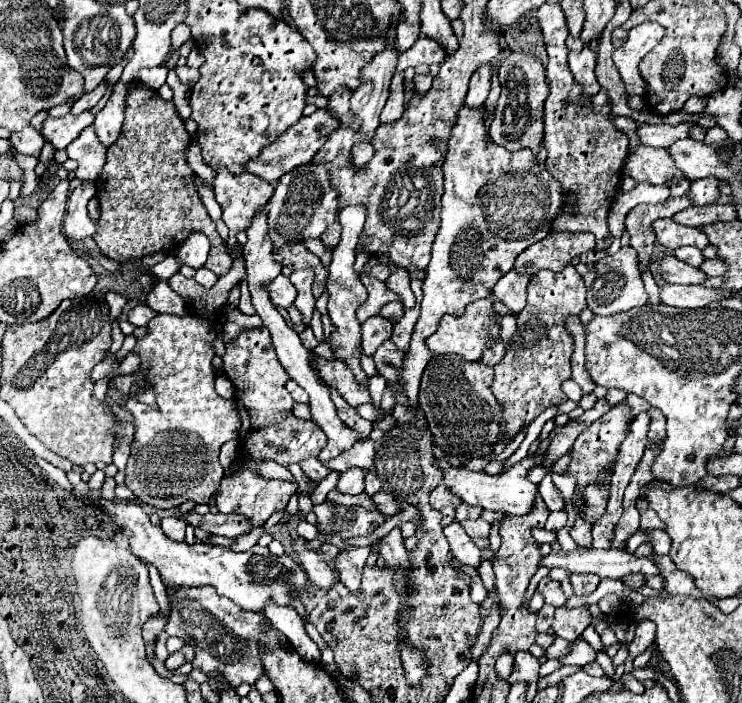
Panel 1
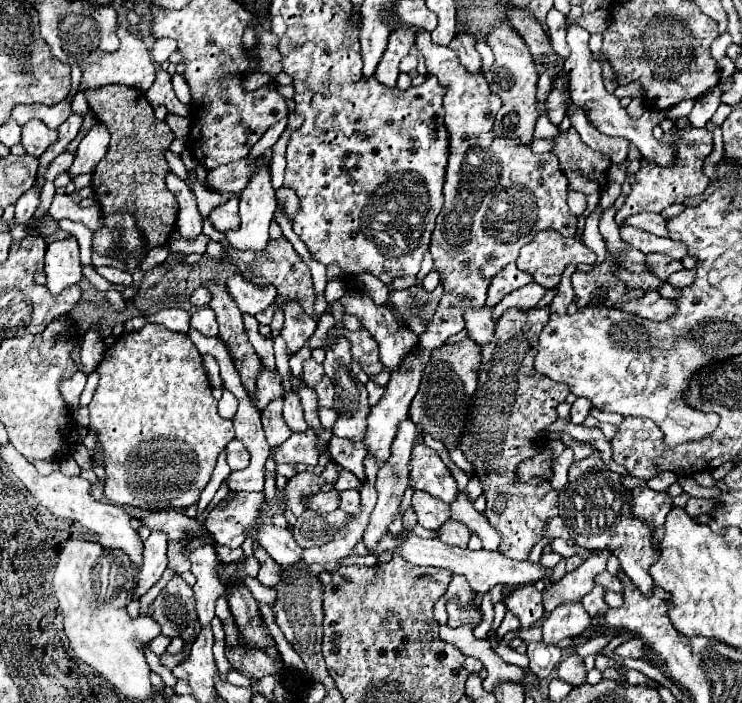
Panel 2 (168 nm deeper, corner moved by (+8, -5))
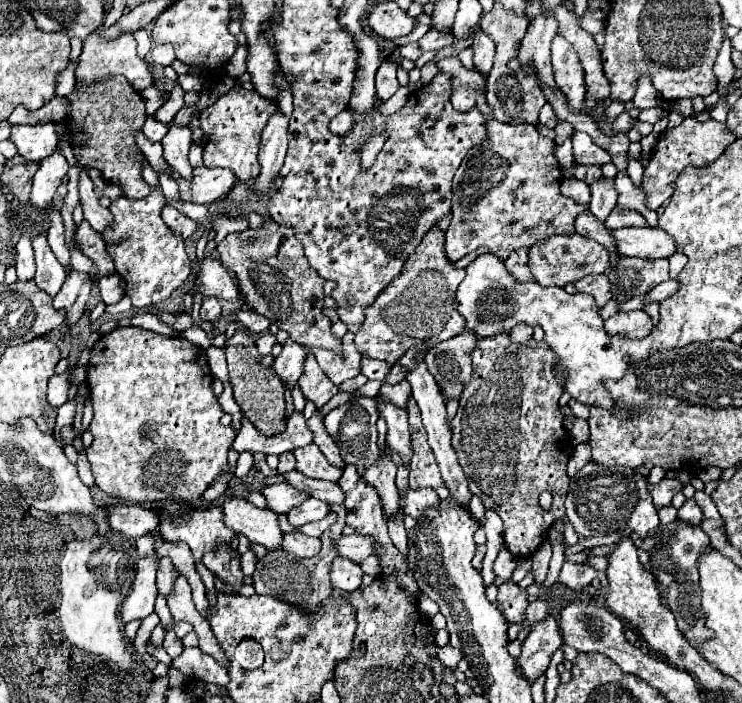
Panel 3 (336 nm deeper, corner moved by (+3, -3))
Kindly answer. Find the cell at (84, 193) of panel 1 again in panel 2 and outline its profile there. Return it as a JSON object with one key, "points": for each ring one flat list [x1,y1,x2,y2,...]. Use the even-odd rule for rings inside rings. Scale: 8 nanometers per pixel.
{"points":[[71,236,69,240,51,242,45,252,45,274,47,288,53,296,61,294,65,288,79,284,83,274,83,266,79,260,77,240]]}

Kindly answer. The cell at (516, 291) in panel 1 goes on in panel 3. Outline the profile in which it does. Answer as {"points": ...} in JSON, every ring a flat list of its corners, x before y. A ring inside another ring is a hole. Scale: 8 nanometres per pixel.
{"points":[[520,248,516,252,512,252,506,260,504,260,508,272,512,274,512,278,516,282,528,282,528,280,534,280,532,272,528,270,528,250,526,248]]}

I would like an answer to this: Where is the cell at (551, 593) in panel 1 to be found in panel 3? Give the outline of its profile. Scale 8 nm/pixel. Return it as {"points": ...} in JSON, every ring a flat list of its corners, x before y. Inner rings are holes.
{"points":[[504,582,498,588,498,602,508,622,524,622,524,610,528,608,528,592,514,582]]}

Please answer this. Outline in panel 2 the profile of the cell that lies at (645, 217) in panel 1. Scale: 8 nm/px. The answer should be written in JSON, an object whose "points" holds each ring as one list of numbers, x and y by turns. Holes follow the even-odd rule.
{"points":[[673,128,671,134,663,134,663,138,659,140,663,144,669,144,675,150,675,160,671,166,659,166,651,160,641,160,641,168,635,176,635,184,631,186,631,192,625,198,623,208,617,212,615,220,621,226,623,218,631,216,631,214,639,214,639,212,661,212,663,208,675,204,675,202,685,202,691,200,699,194,705,192,705,188,709,186,709,178,703,174,703,164,705,158,713,152,713,136,707,128,687,128,687,130,679,130]]}

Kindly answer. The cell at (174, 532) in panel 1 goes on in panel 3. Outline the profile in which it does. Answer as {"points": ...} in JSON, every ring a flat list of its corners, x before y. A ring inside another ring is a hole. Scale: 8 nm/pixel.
{"points":[[154,552,152,556,144,556,136,564,136,578,132,584,132,592,124,600,120,608,120,616,124,622,146,618,154,612,154,600,158,596,156,590,156,564,160,556]]}

